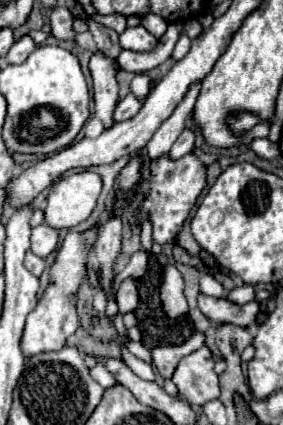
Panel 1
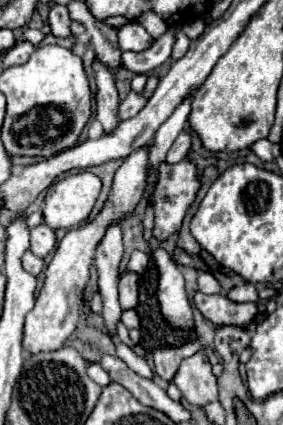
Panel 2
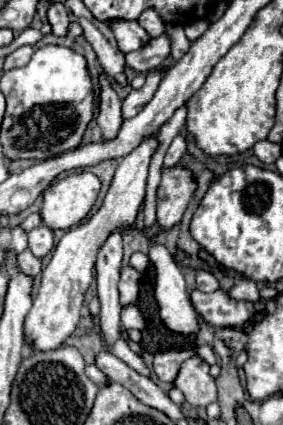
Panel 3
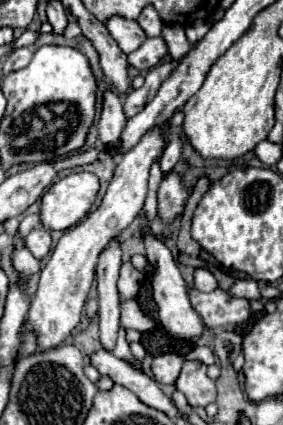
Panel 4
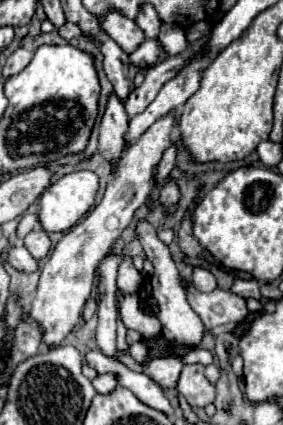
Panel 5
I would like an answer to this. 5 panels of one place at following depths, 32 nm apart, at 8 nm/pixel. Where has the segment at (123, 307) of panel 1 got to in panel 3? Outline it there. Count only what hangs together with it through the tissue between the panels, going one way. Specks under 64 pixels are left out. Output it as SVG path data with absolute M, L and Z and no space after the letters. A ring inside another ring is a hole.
M130 266L122 268L122 276L120 276L120 284L118 284L118 290L120 290L120 304L122 304L122 306L136 304L140 278L142 278L142 274L136 272L134 268L130 268Z

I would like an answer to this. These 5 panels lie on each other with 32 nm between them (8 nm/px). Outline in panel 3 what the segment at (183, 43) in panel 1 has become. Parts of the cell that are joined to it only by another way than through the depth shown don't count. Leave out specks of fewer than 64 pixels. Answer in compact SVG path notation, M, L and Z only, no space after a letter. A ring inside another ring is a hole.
M168 24L168 26L166 26L166 34L172 36L172 58L174 58L174 60L180 60L180 58L188 52L190 40L186 38L182 26L172 26L172 24Z

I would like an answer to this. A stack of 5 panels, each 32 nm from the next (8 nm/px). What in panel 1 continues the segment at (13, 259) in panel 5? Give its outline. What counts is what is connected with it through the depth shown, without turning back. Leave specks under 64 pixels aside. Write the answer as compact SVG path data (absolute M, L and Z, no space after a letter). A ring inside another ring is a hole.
M28 252L28 254L26 254L26 260L24 260L24 266L26 266L36 278L40 278L40 274L42 274L44 268L46 268L46 262L44 262L44 258Z

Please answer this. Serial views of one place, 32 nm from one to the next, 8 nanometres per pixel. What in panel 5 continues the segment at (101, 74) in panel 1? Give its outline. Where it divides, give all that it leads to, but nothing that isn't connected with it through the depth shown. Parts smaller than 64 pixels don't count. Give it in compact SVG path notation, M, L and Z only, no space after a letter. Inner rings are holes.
M110 94L100 122L100 152L110 162L116 162L126 150L124 128L128 128L128 114L124 112L124 104L116 94Z

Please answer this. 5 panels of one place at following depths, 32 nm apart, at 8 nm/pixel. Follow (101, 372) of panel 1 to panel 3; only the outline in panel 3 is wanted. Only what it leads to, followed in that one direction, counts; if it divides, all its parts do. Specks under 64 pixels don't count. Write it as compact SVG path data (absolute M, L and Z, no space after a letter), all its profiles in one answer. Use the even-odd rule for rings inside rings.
M90 364L90 366L86 366L86 376L92 380L92 382L96 382L98 386L104 386L106 382L108 382L108 376L96 366L96 364Z

